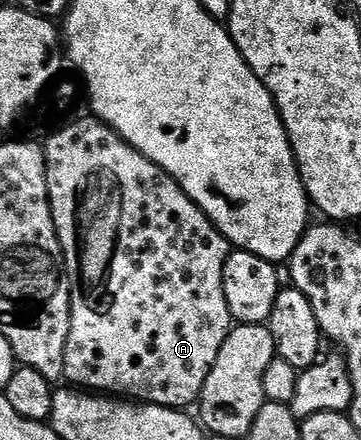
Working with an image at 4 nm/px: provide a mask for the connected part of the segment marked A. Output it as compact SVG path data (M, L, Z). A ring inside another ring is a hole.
M96 117L66 122L44 140L45 176L49 190L49 204L59 237L61 252L65 258L65 274L69 281L71 301L71 329L65 350L64 378L74 388L88 389L93 393L108 393L113 397L128 397L142 403L157 403L161 407L188 408L188 403L196 404L201 398L201 390L207 381L207 373L223 349L235 321L227 309L227 297L223 293L223 269L231 250L228 239L220 229L208 219L203 209L197 207L185 190L159 165L155 165L143 153L139 153L127 141L118 137L107 124Z

